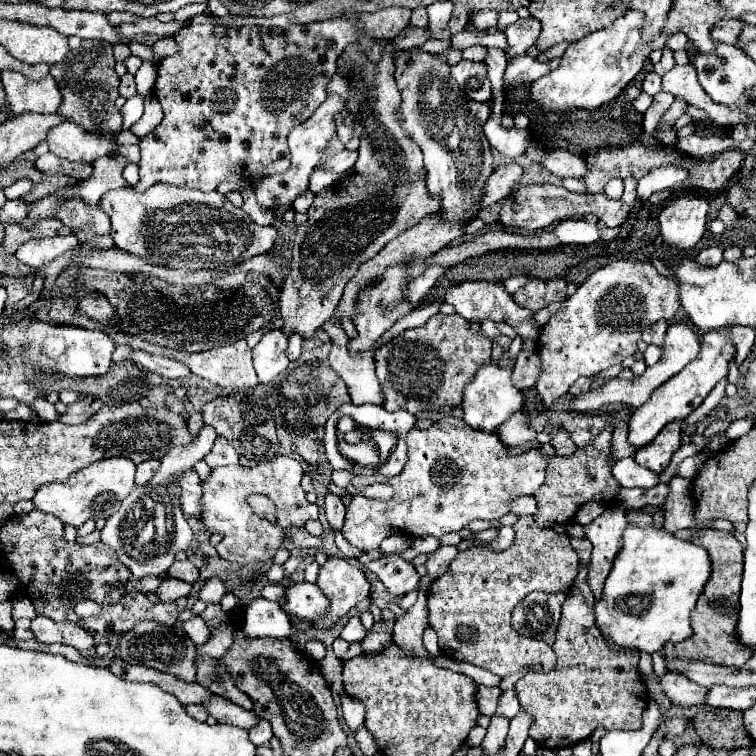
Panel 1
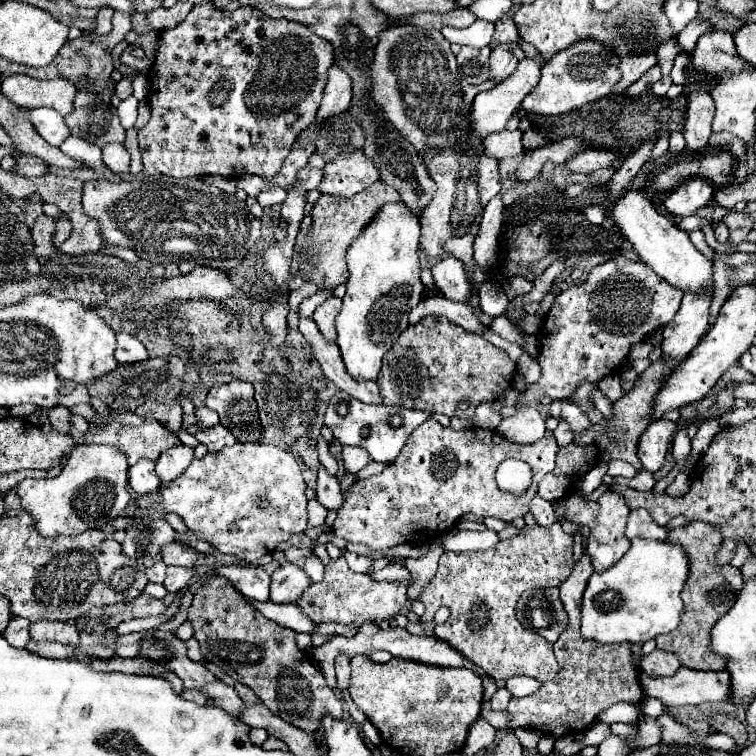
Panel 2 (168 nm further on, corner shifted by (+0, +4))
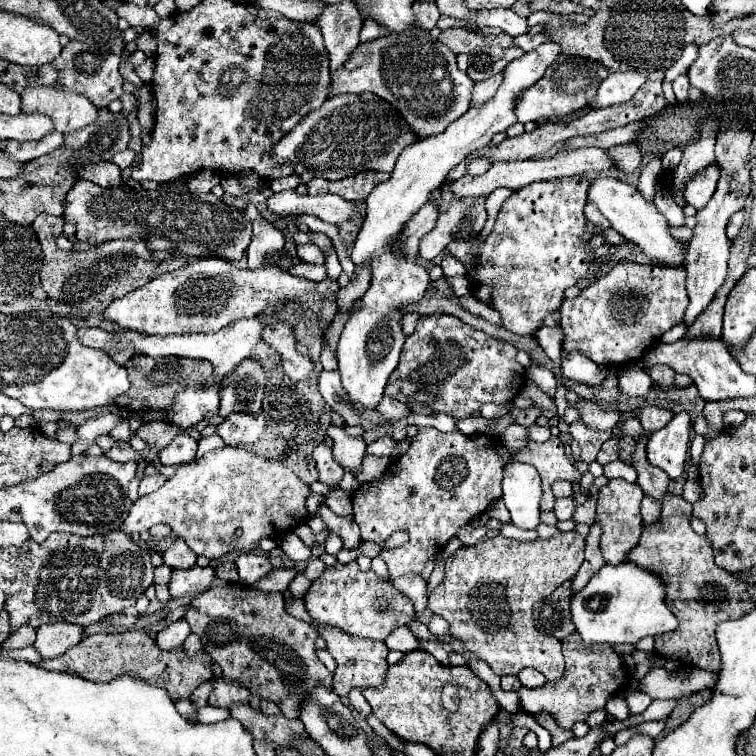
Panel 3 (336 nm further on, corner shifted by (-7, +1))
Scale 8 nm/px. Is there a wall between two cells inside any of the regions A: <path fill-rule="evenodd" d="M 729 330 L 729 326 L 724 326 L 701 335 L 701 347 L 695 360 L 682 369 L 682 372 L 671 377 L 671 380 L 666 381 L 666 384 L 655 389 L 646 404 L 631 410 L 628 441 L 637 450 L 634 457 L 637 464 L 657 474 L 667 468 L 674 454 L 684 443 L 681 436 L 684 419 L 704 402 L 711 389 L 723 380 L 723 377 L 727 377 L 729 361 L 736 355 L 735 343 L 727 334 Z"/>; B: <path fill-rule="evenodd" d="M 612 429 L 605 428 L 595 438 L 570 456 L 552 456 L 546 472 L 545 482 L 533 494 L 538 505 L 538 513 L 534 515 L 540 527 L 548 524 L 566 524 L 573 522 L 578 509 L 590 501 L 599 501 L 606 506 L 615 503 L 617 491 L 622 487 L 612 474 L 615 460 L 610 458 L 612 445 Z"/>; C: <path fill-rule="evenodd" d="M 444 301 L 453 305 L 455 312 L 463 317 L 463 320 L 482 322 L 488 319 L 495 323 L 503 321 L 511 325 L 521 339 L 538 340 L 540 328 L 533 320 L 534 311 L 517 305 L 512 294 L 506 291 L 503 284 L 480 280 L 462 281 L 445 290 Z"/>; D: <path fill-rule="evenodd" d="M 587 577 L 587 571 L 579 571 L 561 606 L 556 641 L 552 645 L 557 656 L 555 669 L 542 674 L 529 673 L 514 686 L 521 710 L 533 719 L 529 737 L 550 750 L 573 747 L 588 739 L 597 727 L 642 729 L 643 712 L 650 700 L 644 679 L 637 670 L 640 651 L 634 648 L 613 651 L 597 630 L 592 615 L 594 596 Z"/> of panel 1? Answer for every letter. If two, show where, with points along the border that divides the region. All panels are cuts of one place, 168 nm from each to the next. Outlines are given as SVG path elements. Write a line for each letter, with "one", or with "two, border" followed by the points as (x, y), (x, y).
A: two, border (683, 423), (678, 420), (672, 420), (652, 440), (636, 449)
B: one
C: one
D: one

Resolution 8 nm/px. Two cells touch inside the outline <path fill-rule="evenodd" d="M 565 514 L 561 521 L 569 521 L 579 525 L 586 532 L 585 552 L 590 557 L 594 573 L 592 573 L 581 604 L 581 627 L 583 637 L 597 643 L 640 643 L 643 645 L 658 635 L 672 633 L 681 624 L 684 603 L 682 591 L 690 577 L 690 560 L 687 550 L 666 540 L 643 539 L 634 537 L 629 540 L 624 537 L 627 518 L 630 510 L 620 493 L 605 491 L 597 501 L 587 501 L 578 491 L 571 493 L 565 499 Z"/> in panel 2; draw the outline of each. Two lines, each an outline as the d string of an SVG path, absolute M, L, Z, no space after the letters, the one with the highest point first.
M608 490L597 501L587 501L578 491L575 491L564 502L565 514L561 521L579 525L582 530L585 530L585 527L589 529L589 538L587 532L585 537L585 552L590 557L594 572L601 573L613 567L631 545L630 540L624 537L624 529L630 512L624 497L620 493Z
M643 539L630 540L630 549L613 565L601 573L592 573L581 604L581 627L583 637L597 643L640 643L643 645L658 635L672 633L681 624L684 603L682 591L690 577L690 560L687 550L666 540Z

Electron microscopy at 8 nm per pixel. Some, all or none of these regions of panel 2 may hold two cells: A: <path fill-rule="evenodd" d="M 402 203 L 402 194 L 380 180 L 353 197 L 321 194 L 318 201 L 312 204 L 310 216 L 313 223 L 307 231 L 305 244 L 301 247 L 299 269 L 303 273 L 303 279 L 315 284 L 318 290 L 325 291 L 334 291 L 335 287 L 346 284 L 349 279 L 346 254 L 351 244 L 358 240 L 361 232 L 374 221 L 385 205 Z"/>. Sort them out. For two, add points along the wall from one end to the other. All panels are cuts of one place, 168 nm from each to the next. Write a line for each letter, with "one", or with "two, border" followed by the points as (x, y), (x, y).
A: one

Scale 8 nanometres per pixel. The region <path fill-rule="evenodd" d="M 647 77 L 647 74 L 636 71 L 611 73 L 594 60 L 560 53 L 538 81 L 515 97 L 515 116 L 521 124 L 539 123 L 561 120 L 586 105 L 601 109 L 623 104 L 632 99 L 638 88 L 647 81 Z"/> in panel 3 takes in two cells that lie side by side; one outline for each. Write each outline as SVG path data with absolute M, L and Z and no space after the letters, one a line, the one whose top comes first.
M560 53L538 81L529 88L523 89L515 97L514 112L517 121L526 124L526 122L561 120L564 116L589 105L597 92L598 85L610 73L594 60L581 58L581 56L565 56Z
M636 71L610 73L597 87L590 100L593 109L609 108L632 99L638 88L647 81L647 74Z

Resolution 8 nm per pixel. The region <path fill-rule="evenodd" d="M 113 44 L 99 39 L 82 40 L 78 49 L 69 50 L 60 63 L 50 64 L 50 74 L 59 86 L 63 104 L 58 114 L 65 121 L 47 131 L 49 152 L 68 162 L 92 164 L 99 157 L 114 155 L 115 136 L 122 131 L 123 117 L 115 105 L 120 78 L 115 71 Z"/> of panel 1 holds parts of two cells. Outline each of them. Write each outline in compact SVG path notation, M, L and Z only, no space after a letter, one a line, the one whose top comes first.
M99 39L82 40L78 49L69 50L60 63L50 64L50 74L59 86L63 104L58 114L65 118L65 121L81 126L89 133L113 135L122 131L123 117L115 105L119 98L120 78L115 71L115 58L113 57L113 44Z
M63 121L47 131L45 142L49 152L68 162L92 164L99 157L114 155L116 140L113 135L89 133L81 126Z

